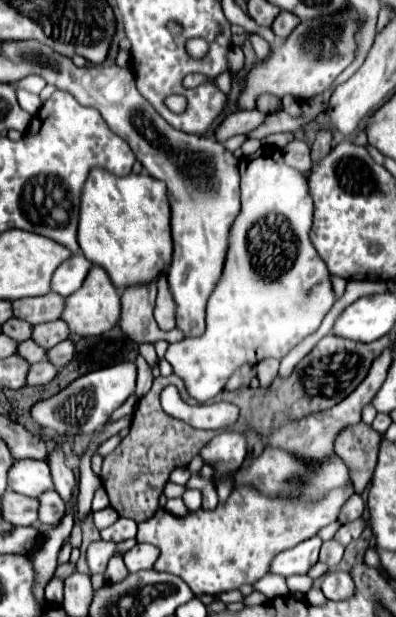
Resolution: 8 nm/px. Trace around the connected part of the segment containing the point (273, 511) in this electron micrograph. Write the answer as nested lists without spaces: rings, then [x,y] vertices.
[[[348,483],[330,489],[316,501],[306,501],[304,497],[268,497],[252,485],[240,485],[216,509],[198,509],[182,517],[158,509],[152,519],[138,523],[136,541],[154,545],[160,551],[154,569],[178,575],[196,597],[220,595],[262,579],[274,555],[314,537],[322,527],[334,523],[352,493],[352,483]]]

